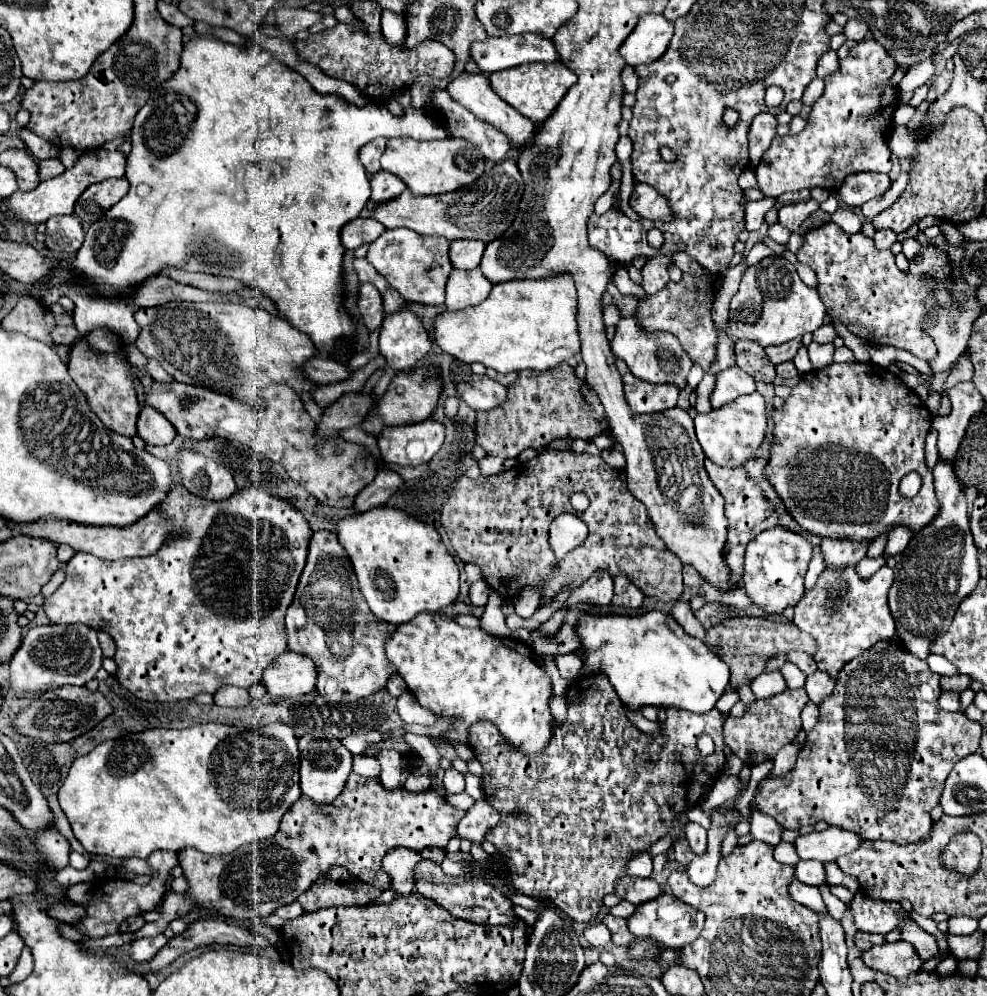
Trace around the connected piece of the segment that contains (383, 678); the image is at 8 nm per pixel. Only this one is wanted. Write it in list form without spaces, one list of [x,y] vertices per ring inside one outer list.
[[[317,531],[309,545],[307,565],[301,573],[295,597],[285,615],[289,647],[311,657],[317,667],[317,685],[321,697],[331,703],[349,703],[369,697],[387,687],[397,669],[385,657],[383,641],[393,625],[379,623],[369,613],[367,601],[361,597],[355,573],[347,553],[341,549],[337,535]]]

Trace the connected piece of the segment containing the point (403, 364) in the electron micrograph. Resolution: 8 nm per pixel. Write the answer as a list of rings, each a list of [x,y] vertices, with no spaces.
[[[397,311],[383,319],[379,335],[379,355],[391,369],[405,371],[417,365],[431,351],[431,339],[417,315]]]

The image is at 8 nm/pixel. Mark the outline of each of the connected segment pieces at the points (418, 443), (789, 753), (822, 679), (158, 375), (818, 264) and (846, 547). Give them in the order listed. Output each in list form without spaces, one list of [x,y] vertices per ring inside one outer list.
[[[425,419],[415,425],[385,427],[381,437],[377,437],[377,443],[385,463],[407,467],[431,461],[431,457],[441,449],[443,437],[445,427],[433,419]]]
[[[789,743],[785,749],[781,749],[781,751],[775,755],[775,759],[773,759],[773,769],[771,769],[771,773],[769,773],[767,777],[785,775],[785,773],[795,765],[797,753],[799,753],[799,749],[797,749],[793,743]]]
[[[817,671],[817,673],[809,675],[805,681],[805,691],[813,703],[823,701],[825,695],[829,695],[833,691],[833,687],[835,687],[835,679],[831,675],[827,675],[825,671]]]
[[[149,361],[147,373],[149,373],[155,381],[173,381],[173,377],[167,375],[167,373],[161,369],[161,365],[157,365],[157,361]]]
[[[829,221],[817,229],[807,231],[805,243],[797,251],[797,259],[801,263],[809,265],[817,273],[817,277],[819,277],[817,291],[819,291],[825,307],[837,319],[841,319],[851,333],[865,339],[867,343],[893,345],[893,347],[905,349],[925,361],[929,361],[929,357],[937,355],[933,339],[927,337],[921,329],[921,321],[925,321],[925,313],[931,313],[931,309],[935,309],[937,305],[949,303],[953,281],[951,281],[951,267],[949,267],[949,259],[947,259],[945,251],[937,251],[935,247],[921,249],[919,257],[909,263],[909,273],[903,273],[897,269],[895,255],[889,249],[877,251],[873,245],[873,239],[869,239],[861,233],[849,235],[839,225]]]
[[[823,539],[819,547],[825,559],[825,567],[839,571],[845,567],[855,567],[865,557],[869,545],[853,545],[853,541]]]

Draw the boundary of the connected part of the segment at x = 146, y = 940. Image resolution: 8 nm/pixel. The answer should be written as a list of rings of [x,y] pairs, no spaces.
[[[155,935],[155,937],[143,937],[143,939],[137,939],[131,943],[131,957],[135,961],[149,961],[153,959],[159,949],[163,949],[167,945],[167,937],[165,935]]]

